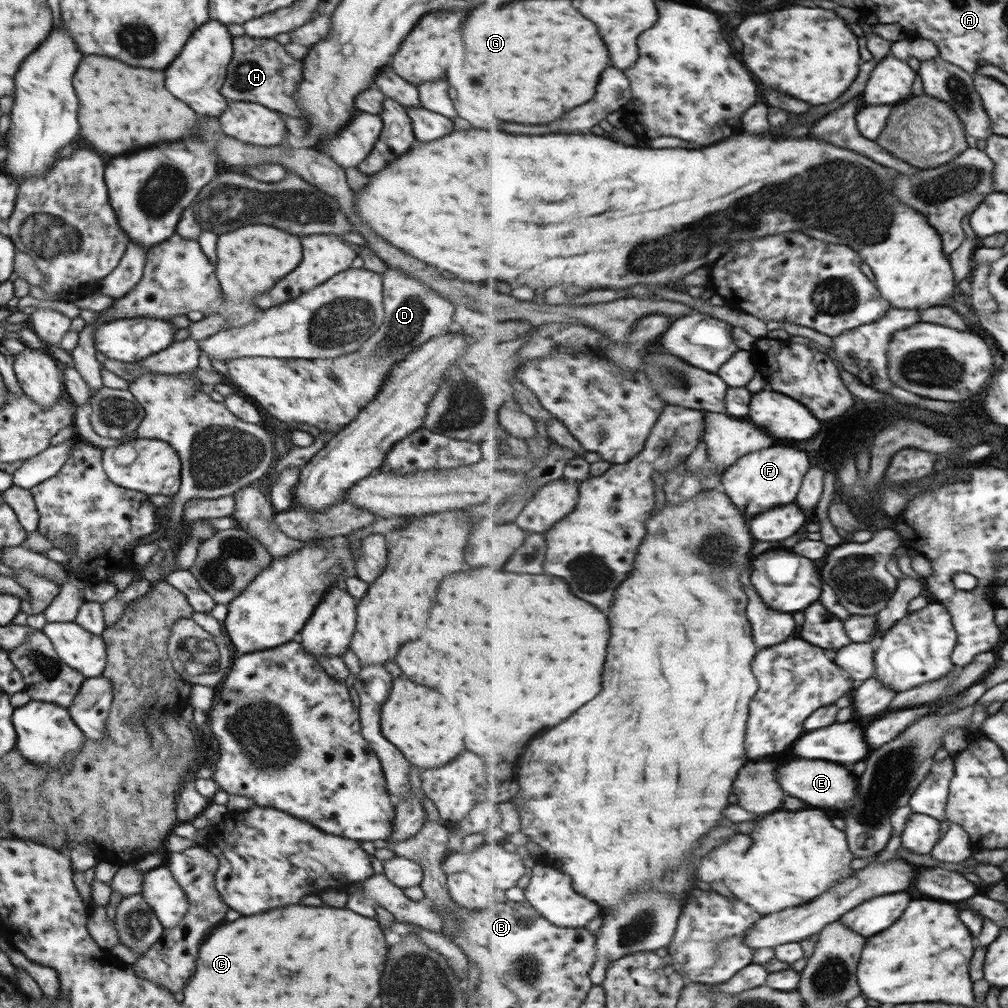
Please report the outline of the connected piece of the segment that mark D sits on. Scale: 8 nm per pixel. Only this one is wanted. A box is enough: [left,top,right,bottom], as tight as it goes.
[225,268,453,432]

